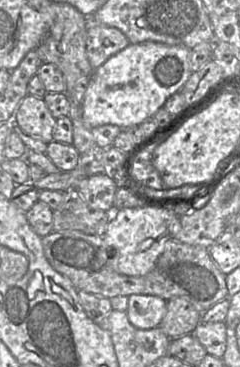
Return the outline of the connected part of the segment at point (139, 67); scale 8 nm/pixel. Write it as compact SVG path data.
M151 41L130 44L94 70L82 102L83 122L92 129L107 124L122 130L138 126L152 118L191 74L188 48Z

